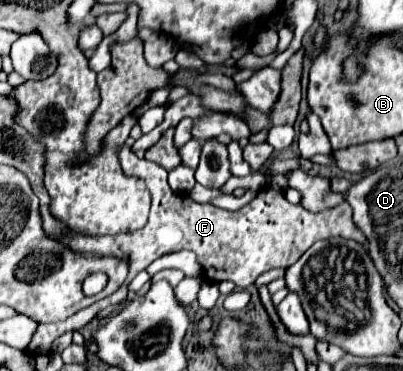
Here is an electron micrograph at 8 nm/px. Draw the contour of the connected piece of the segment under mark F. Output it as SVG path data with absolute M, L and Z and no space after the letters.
M122 145L118 153L120 165L126 175L136 175L146 179L146 185L152 193L152 209L150 209L150 221L146 227L132 231L132 233L118 233L112 235L110 241L104 241L104 247L90 247L90 251L96 251L100 255L116 255L116 257L128 257L130 261L130 275L128 281L110 297L96 301L94 307L88 307L86 311L80 311L72 315L66 321L52 323L52 325L38 325L38 331L34 333L32 343L28 345L28 353L32 355L44 355L50 351L50 343L64 335L66 331L82 329L86 323L92 321L102 309L108 305L122 303L128 295L128 283L142 271L146 269L154 259L174 253L174 251L194 251L198 257L198 263L208 275L208 281L232 281L238 289L250 287L258 275L262 275L268 269L276 267L290 267L296 263L306 249L310 249L316 241L320 239L330 239L330 237L344 237L344 239L354 239L358 243L364 243L366 237L364 233L354 225L352 221L352 207L344 201L338 207L320 211L320 213L310 213L302 209L302 205L292 205L284 197L282 191L272 189L270 185L262 187L258 195L244 205L238 211L226 211L218 209L210 203L200 205L192 201L188 195L176 195L172 193L168 181L166 181L166 169L162 169L156 163L150 163L146 159L138 159L128 145Z

